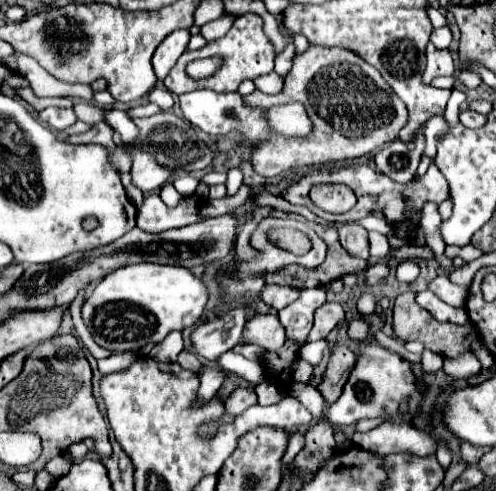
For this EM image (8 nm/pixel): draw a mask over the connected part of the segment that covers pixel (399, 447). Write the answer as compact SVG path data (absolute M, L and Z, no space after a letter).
M384 422L370 432L356 432L352 442L364 450L376 454L400 454L432 456L438 450L438 442L424 430L414 428L410 422Z

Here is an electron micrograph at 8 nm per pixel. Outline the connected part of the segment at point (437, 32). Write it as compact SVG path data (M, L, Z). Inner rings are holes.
M450 26L434 28L430 42L432 42L436 48L448 48L450 42L452 42L452 30L450 30Z

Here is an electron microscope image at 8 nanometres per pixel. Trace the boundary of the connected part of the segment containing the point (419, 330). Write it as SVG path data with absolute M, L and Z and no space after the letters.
M408 290L404 294L400 294L394 302L394 334L396 338L404 340L404 342L412 342L412 340L418 340L422 342L426 348L430 348L432 352L444 356L444 358L454 358L458 356L460 352L466 350L466 346L462 344L464 342L464 336L470 334L470 342L478 338L476 330L472 328L472 324L468 326L456 326L456 324L440 324L436 322L428 310L424 308L418 308L418 302L416 302L416 292Z

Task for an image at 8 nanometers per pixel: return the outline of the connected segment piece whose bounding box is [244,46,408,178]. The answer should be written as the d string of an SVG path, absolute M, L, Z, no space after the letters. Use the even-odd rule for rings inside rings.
M310 46L304 54L294 56L294 66L286 76L286 84L280 94L268 96L260 90L254 90L244 98L244 102L254 108L302 102L308 118L312 120L312 136L292 140L286 136L270 136L270 140L256 144L250 164L256 174L272 178L294 168L302 170L310 168L310 164L312 168L318 168L378 150L396 140L398 132L408 122L406 106L396 106L396 98L398 96L392 92L392 88L388 88L388 82L380 76L380 72L364 60L358 60L358 56L348 56L348 50L344 48ZM340 132L350 132L350 138Z

